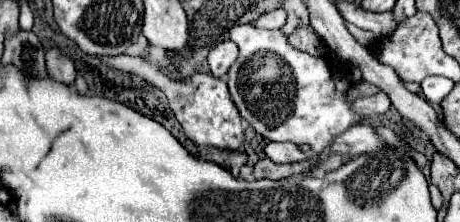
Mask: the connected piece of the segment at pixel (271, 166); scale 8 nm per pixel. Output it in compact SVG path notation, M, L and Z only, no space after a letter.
M261 159L255 163L255 179L285 179L293 173L305 173L309 169L309 161L291 163L291 165L277 165L271 159Z

